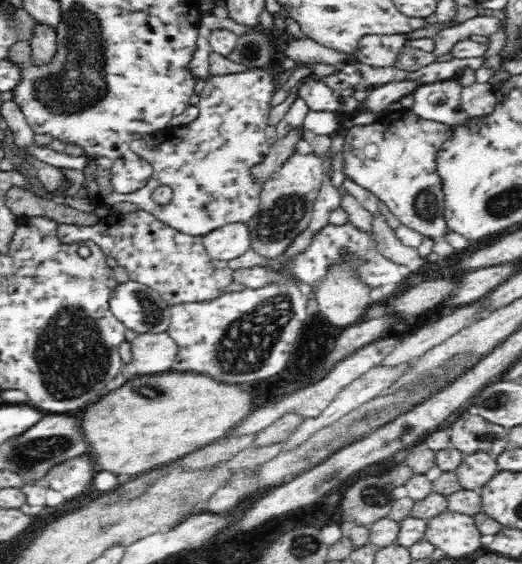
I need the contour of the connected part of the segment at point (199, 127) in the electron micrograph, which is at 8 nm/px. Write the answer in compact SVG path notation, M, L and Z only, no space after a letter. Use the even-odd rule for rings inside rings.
M248 67L243 72L235 74L213 74L205 81L205 88L201 90L198 103L199 114L193 122L180 127L158 130L146 135L145 138L133 139L130 149L139 153L151 163L153 174L149 182L131 194L114 192L111 182L111 168L113 160L110 157L84 153L86 158L83 172L83 190L87 198L95 207L109 207L119 202L131 202L139 210L147 212L157 218L164 225L170 226L181 234L202 237L212 230L227 224L247 223L257 216L262 183L251 173L259 164L265 162L270 152L270 145L265 138L264 129L267 128L267 113L271 108L270 99L275 90L274 78L261 67ZM158 186L170 186L172 199L168 204L157 204L151 198L151 193Z

